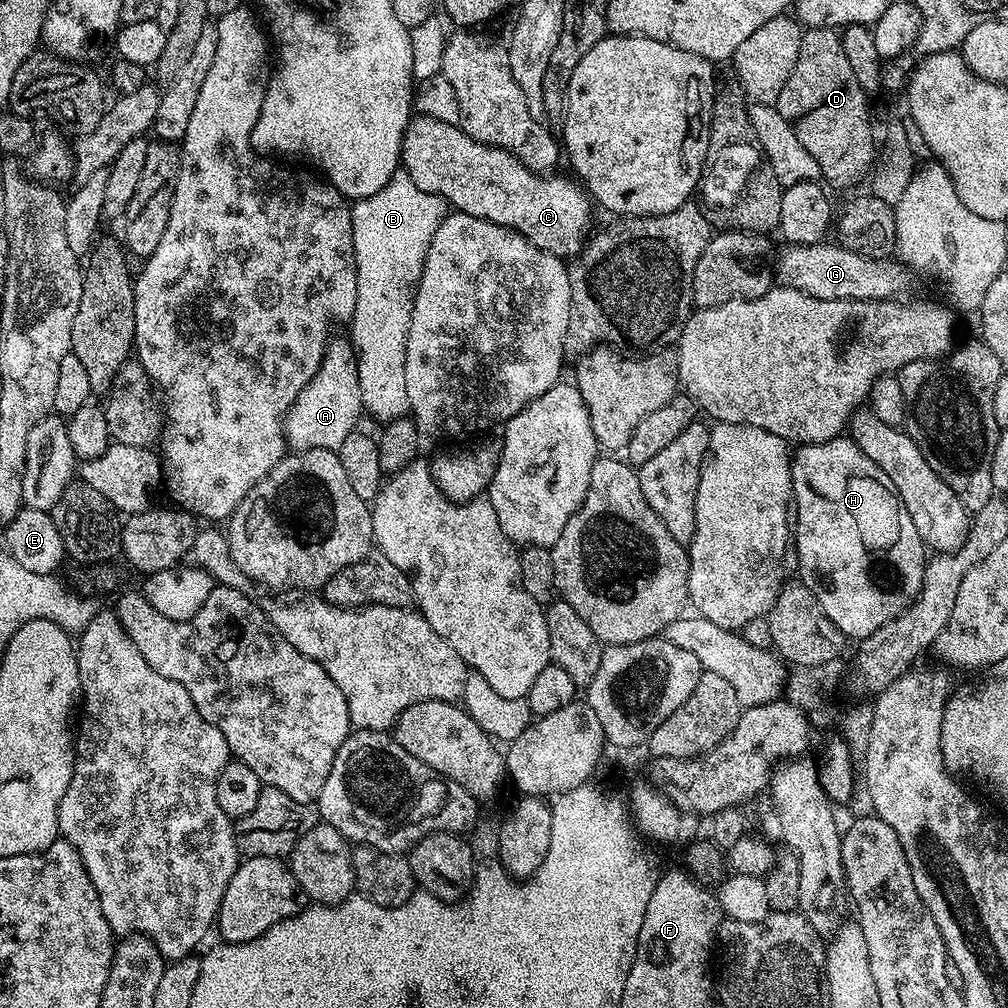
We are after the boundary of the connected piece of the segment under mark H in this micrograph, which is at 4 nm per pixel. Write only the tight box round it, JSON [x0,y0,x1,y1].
[792,438,926,641]

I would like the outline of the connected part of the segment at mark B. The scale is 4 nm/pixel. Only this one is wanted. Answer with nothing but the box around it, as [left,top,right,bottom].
[350,170,450,422]

